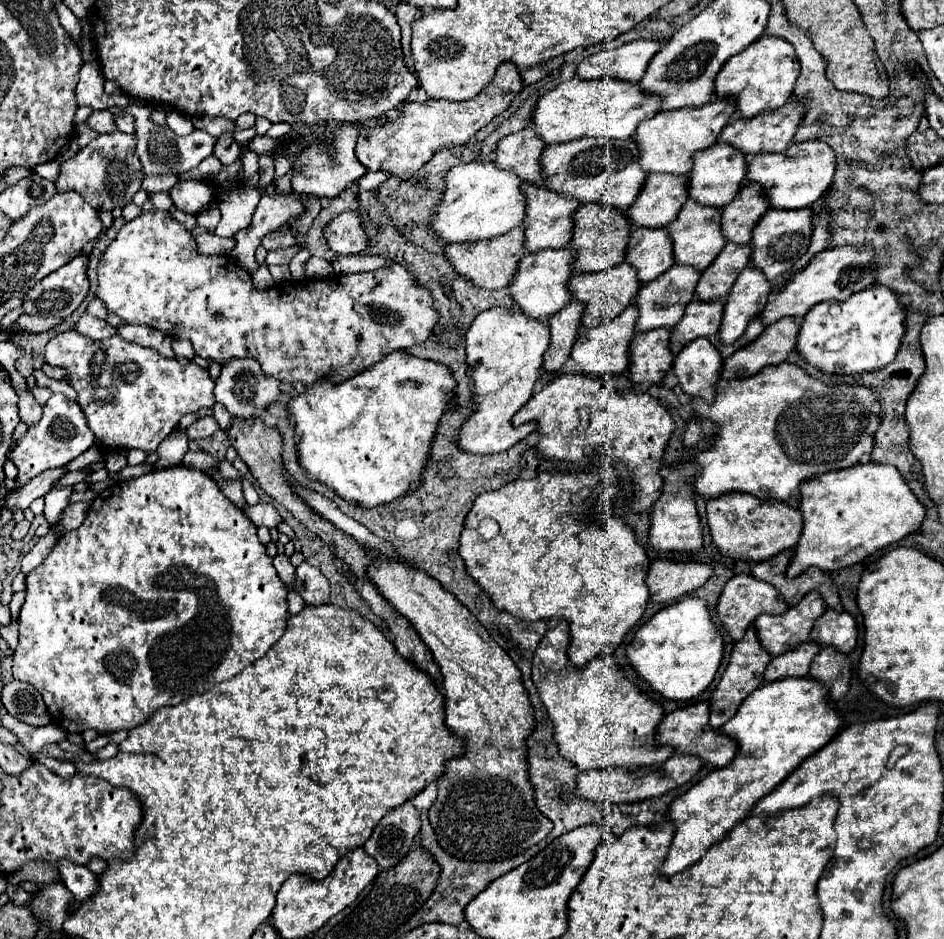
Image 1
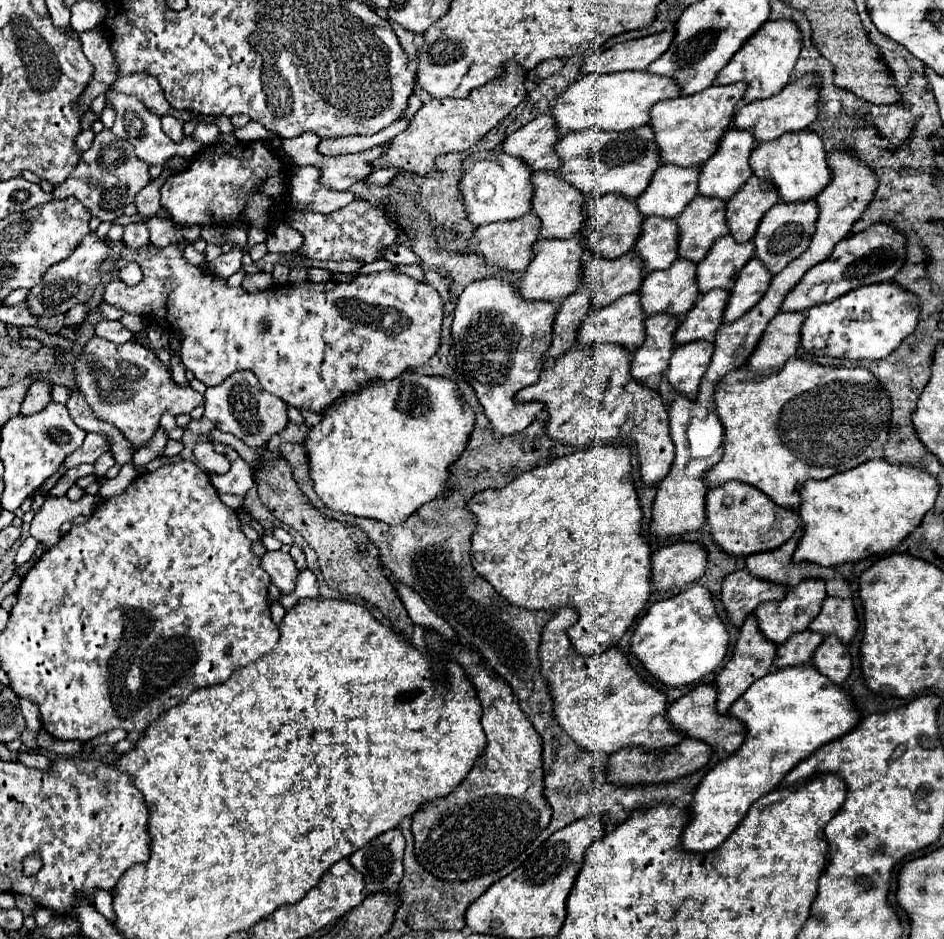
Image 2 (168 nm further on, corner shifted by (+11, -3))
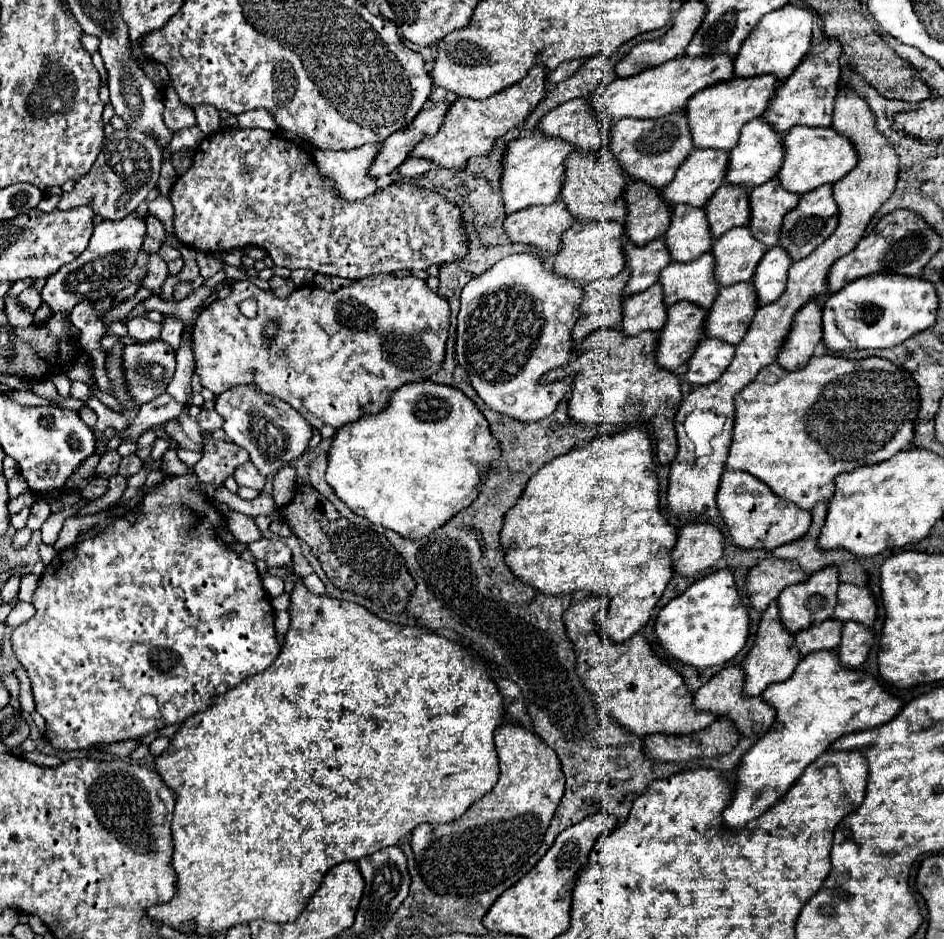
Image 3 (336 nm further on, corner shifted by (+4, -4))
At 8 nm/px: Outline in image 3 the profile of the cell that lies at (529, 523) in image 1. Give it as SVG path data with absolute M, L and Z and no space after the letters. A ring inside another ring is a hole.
M639 426L639 428L625 428L621 432L615 432L611 436L599 436L595 440L591 440L589 444L585 444L583 448L573 448L567 454L557 456L555 460L551 460L549 464L545 464L529 482L527 488L523 490L521 498L517 500L517 504L507 512L503 530L501 530L501 544L505 550L505 562L509 564L509 568L513 570L513 574L523 580L525 584L537 588L543 594L567 594L567 592L589 592L589 594L607 594L611 598L609 608L603 610L597 618L597 624L605 630L605 634L613 640L613 642L623 642L627 638L631 638L633 634L637 634L651 618L655 604L659 602L659 598L663 596L671 576L673 576L673 560L671 560L671 552L675 548L675 540L677 540L677 528L661 514L659 510L659 482L657 482L657 466L653 462L653 446L651 446L651 438L647 434L647 428Z

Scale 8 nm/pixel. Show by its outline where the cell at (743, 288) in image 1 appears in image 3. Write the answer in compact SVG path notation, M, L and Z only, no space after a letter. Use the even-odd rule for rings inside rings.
M773 246L765 252L765 256L761 258L757 272L753 276L759 304L769 304L785 292L787 270L791 264L793 264L793 260L779 246Z

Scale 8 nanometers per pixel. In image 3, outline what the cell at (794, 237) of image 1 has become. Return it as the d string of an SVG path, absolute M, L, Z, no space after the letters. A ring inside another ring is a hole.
M827 186L815 188L815 192L807 192L807 196L801 196L797 208L787 212L787 216L783 218L779 244L789 252L793 260L801 260L809 256L819 244L823 244L833 234L837 222L839 222L839 210L837 210L831 188Z

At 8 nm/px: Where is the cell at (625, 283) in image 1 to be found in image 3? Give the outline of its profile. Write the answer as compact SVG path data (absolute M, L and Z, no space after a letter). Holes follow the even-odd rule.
M657 238L643 246L627 242L625 256L627 266L631 268L631 280L625 286L625 296L643 292L653 286L659 280L659 272L671 262L671 254L663 238Z

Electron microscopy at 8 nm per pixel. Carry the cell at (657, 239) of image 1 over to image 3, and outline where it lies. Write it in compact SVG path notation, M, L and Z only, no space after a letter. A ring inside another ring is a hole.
M677 204L665 242L671 250L671 258L677 262L691 262L705 252L711 252L713 240L711 232L707 232L707 216L703 216L703 208Z

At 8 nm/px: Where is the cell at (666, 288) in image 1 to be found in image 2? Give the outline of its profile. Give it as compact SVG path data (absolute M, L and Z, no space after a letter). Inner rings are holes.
M676 259L668 269L648 273L638 293L646 315L686 315L698 297L696 265Z

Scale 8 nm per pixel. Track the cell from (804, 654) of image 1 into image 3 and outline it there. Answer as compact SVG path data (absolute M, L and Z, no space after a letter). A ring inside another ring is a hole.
M829 618L821 624L817 624L817 626L809 626L805 630L799 630L795 634L795 642L797 642L797 648L799 648L801 656L807 656L807 654L817 652L817 650L839 648L841 628L843 628L843 622L839 622L835 618Z

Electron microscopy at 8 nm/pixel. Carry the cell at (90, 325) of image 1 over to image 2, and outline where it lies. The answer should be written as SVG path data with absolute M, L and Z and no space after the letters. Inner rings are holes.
M100 321L94 325L94 335L108 339L112 343L126 343L132 339L132 333L120 321Z

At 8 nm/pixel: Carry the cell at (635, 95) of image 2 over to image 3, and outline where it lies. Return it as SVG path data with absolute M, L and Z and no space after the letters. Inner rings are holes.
M717 52L717 56L679 56L657 68L645 70L637 76L613 80L611 84L591 94L589 106L593 112L605 114L613 122L621 118L659 118L659 116L683 110L687 100L695 92L733 78L735 78L733 56L727 56L727 52L723 54Z

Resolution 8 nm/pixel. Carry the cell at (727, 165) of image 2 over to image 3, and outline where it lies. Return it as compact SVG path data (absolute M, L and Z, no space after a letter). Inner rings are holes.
M755 118L743 126L739 144L729 154L727 182L743 184L747 188L765 184L767 180L775 178L775 172L779 172L779 164L783 164L783 136L775 132L763 118Z

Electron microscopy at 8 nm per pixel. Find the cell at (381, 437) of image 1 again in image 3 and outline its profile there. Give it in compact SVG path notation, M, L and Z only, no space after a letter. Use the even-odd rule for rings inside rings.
M425 380L405 384L395 390L391 404L383 412L363 416L361 420L337 430L329 450L327 482L357 516L395 530L403 538L421 540L447 524L447 520L477 498L487 470L499 456L499 440L493 438L489 422L479 412L475 402L459 388Z

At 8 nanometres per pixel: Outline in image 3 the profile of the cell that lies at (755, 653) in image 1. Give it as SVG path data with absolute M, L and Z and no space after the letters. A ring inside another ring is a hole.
M773 600L769 604L769 608L763 612L763 618L759 622L755 646L751 648L751 652L747 654L747 658L741 664L743 670L745 670L745 692L749 696L761 696L769 684L785 682L793 674L793 670L799 664L799 660L801 660L801 656L799 656L799 650L795 648L795 638L783 626L781 616L779 616L777 600Z

